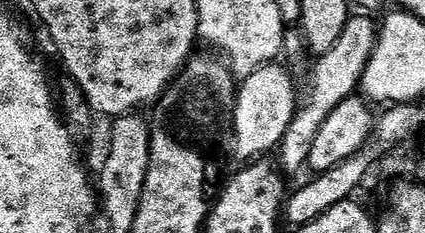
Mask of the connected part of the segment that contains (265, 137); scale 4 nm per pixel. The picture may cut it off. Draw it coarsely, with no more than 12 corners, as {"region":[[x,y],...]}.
{"region":[[278,63],[241,78],[234,157],[277,150],[300,97]]}

